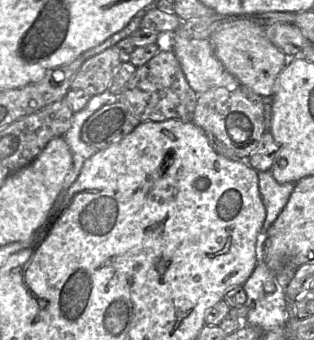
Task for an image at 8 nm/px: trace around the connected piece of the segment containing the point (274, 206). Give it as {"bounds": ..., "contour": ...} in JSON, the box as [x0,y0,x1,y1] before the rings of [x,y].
{"bounds":[257,171,297,231],"contour":[[[271,171],[257,172],[258,186],[266,217],[261,231],[268,231],[286,206],[297,182],[278,183]]]}

